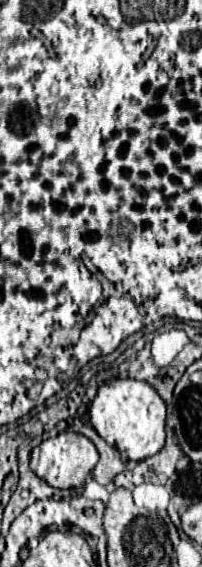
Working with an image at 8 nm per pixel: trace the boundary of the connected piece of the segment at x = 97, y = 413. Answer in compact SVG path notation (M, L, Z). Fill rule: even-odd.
M111 379L103 383L89 405L91 425L109 445L117 447L125 461L143 461L163 449L165 415L165 403L157 391L149 383L135 379Z

